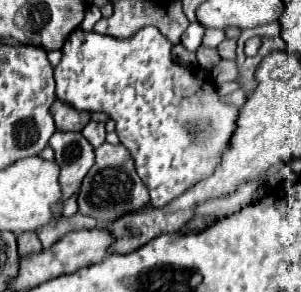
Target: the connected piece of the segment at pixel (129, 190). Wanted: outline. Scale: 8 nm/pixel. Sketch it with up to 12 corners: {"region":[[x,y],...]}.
{"region":[[103,143],[85,175],[79,213],[111,223],[147,207],[123,145]]}

